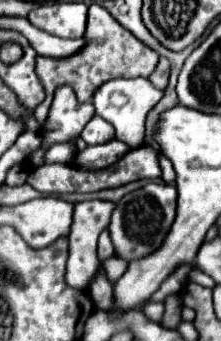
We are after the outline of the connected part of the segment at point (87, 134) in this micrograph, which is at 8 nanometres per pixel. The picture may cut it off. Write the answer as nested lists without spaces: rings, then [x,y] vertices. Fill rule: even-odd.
[[[94,116],[86,124],[86,128],[82,130],[80,136],[82,136],[82,140],[86,144],[104,144],[104,142],[108,142],[108,140],[114,138],[114,128],[112,128],[112,124],[108,124],[100,116]]]

